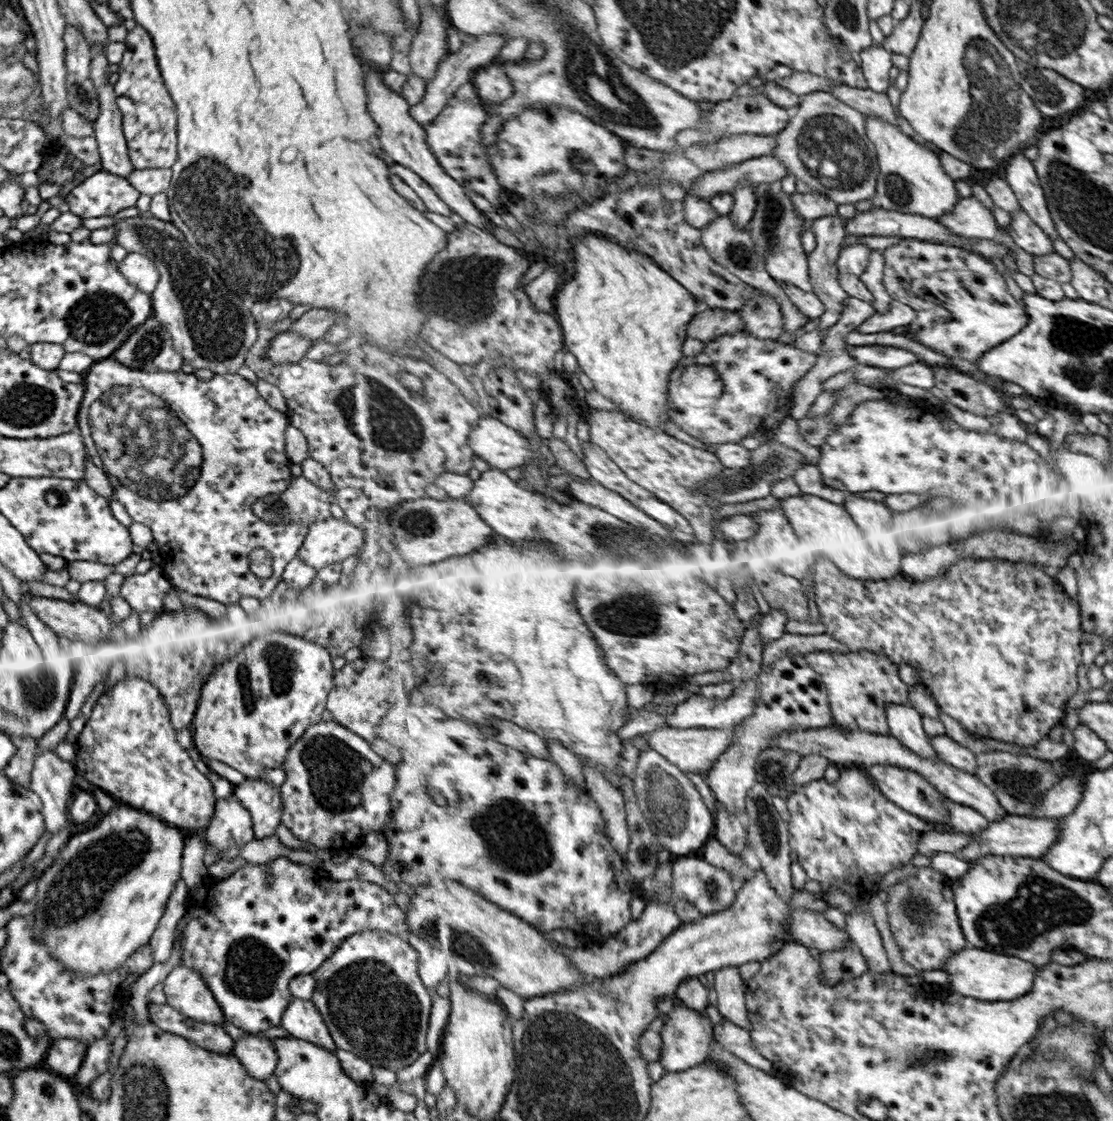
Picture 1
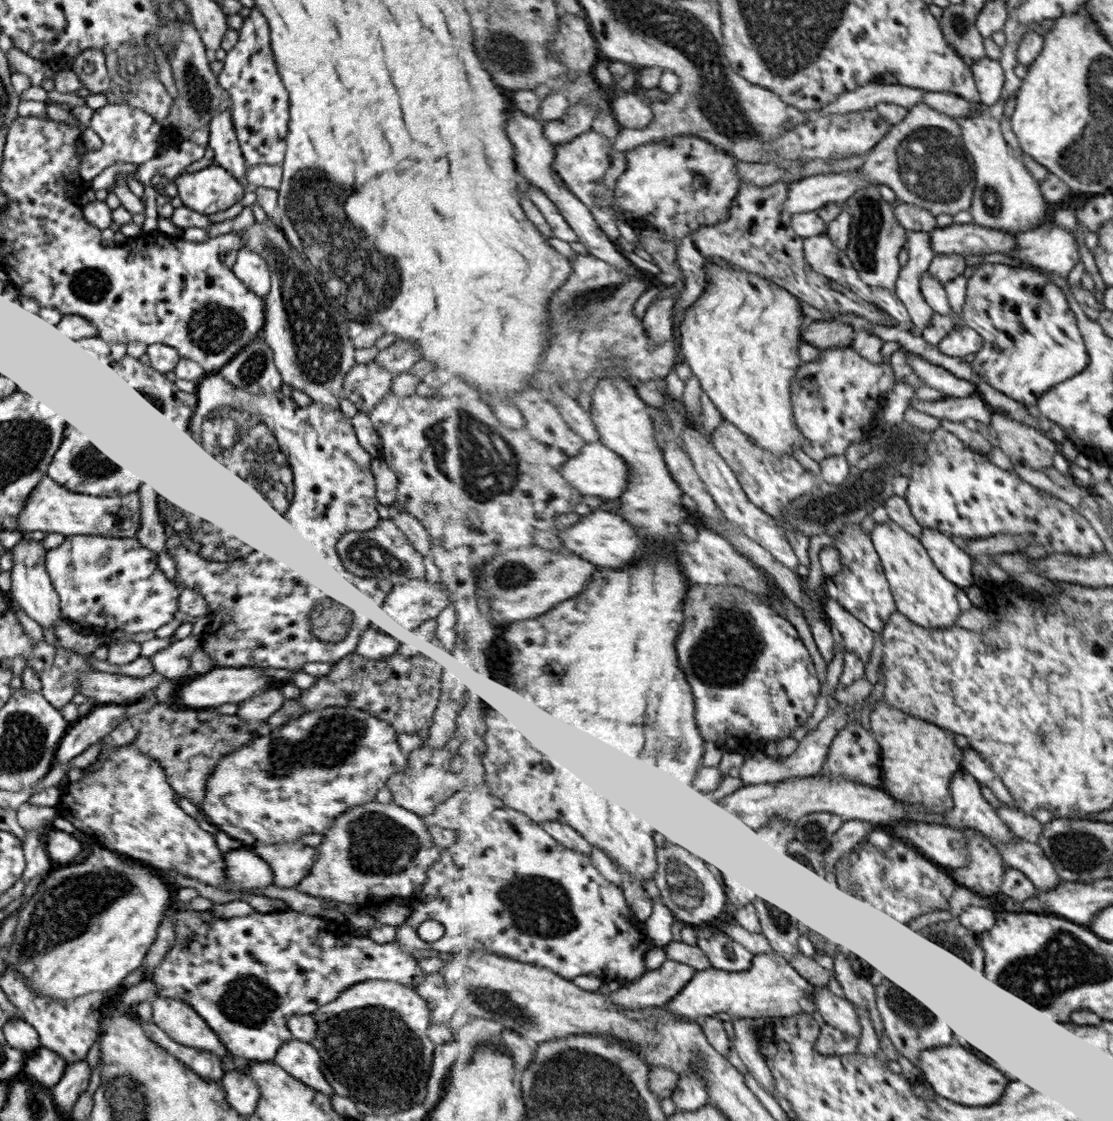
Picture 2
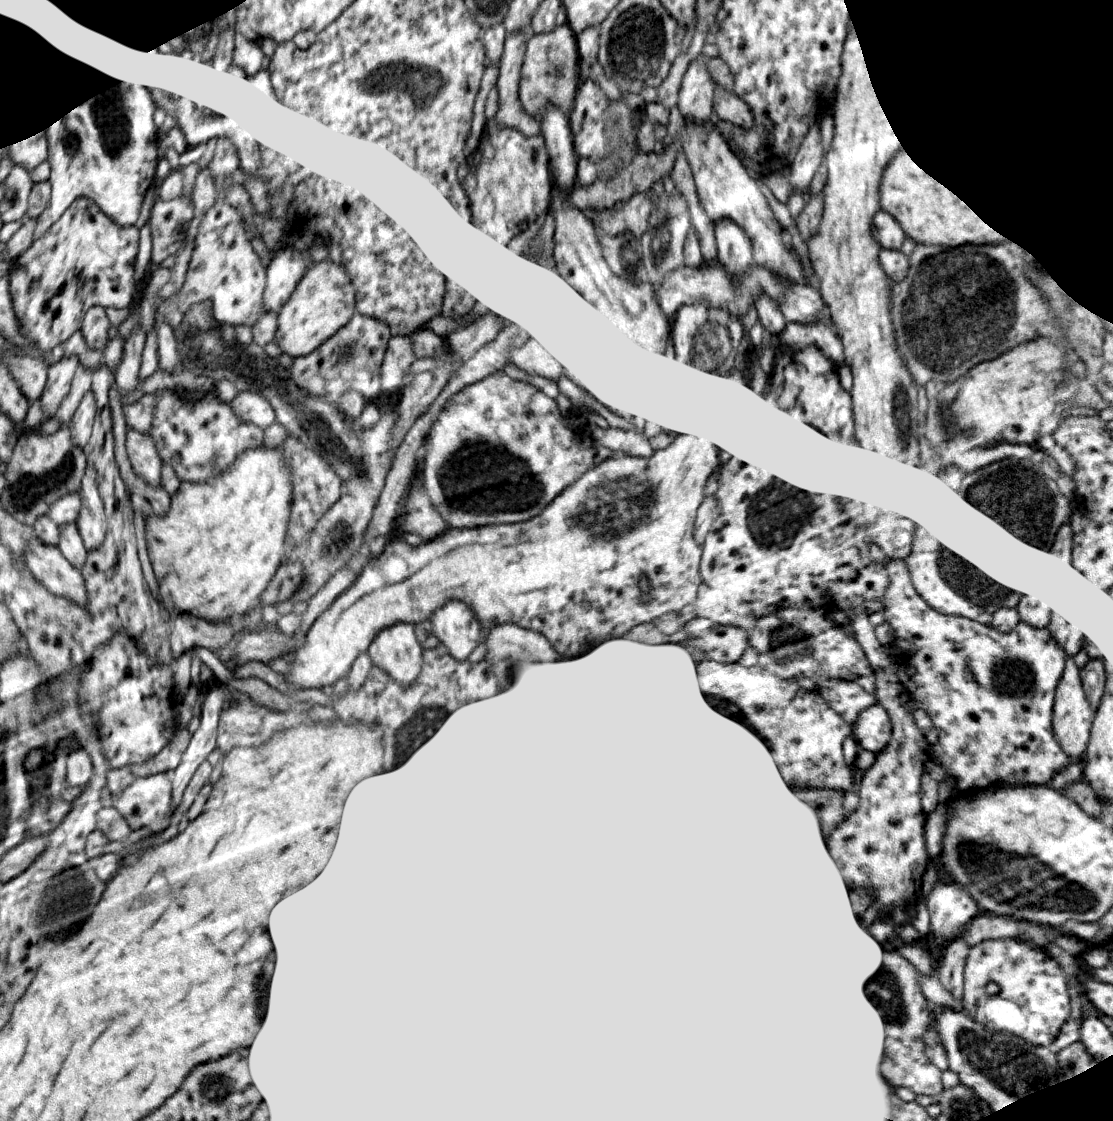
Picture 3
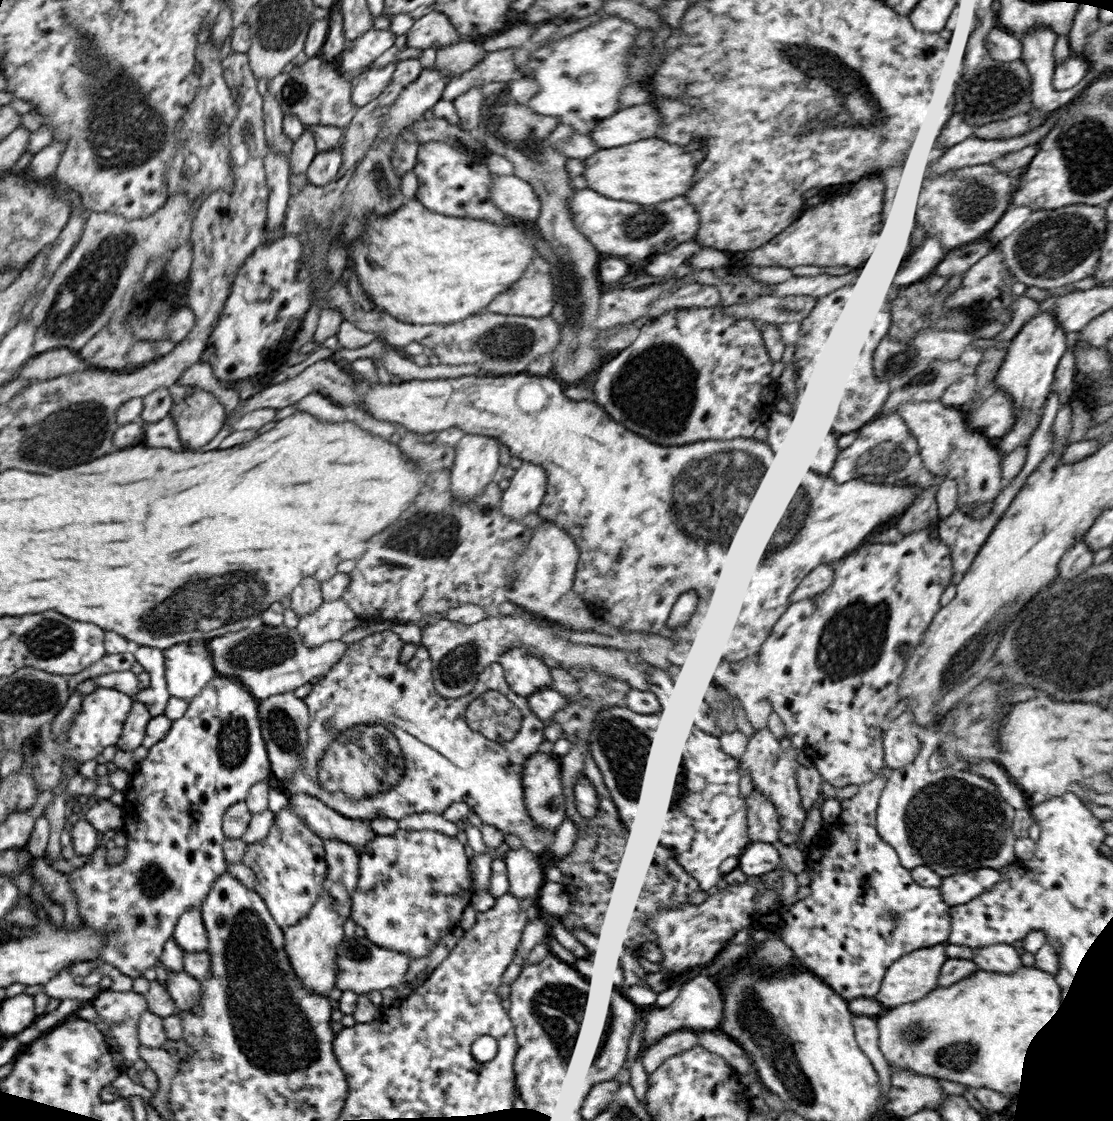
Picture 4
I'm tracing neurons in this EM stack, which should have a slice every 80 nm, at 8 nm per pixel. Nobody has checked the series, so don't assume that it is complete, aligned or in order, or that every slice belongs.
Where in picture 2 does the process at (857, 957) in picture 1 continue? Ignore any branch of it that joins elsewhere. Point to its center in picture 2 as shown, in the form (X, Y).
(833, 1041)

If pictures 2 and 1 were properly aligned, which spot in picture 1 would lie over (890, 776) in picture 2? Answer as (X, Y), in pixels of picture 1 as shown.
(834, 711)

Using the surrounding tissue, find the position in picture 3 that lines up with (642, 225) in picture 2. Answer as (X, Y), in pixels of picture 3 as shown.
(167, 718)

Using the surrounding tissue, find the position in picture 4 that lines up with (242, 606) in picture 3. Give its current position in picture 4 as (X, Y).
(395, 322)

